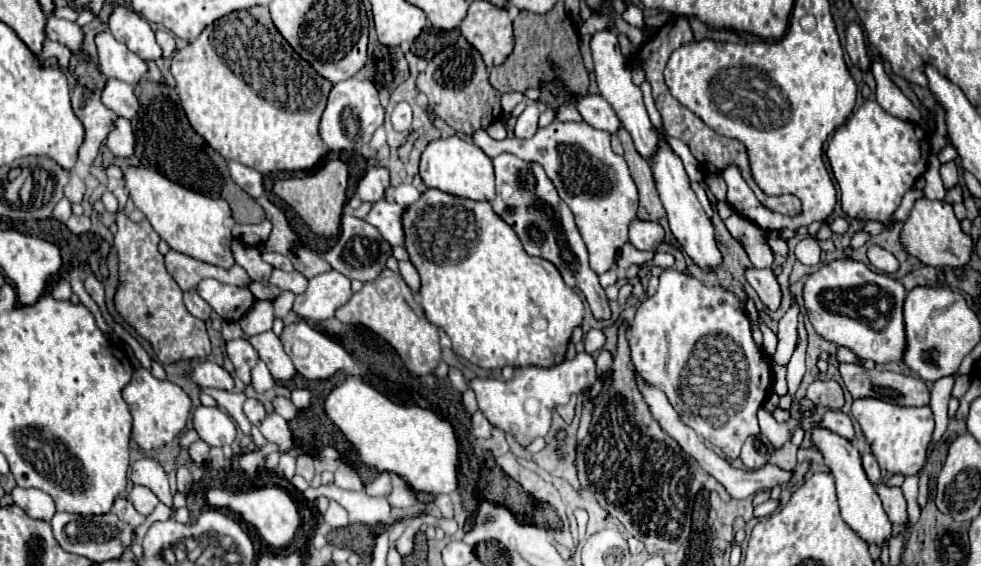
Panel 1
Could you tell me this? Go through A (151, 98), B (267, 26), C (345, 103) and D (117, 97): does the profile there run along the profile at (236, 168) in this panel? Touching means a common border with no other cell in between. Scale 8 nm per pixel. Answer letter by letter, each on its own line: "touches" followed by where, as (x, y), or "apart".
A: touches (237, 183)
B: touches (248, 166)
C: apart
D: apart

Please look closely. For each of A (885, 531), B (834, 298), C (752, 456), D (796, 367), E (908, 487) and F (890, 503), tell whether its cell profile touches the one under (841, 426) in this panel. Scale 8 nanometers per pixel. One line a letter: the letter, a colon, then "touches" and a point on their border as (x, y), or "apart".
A: touches (833, 432)
B: apart
C: apart
D: apart
E: apart
F: apart

